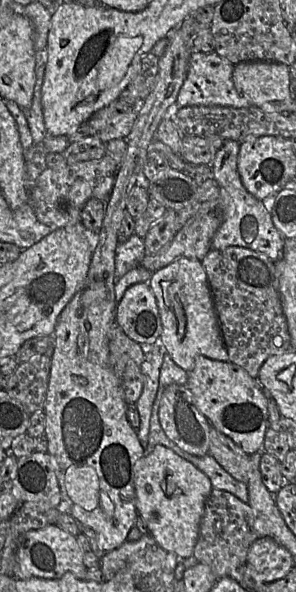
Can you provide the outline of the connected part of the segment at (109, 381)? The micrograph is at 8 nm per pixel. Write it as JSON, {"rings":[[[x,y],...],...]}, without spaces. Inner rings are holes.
{"rings":[[[179,27],[167,34],[168,46],[159,58],[159,72],[156,84],[149,96],[137,107],[137,119],[131,133],[127,136],[127,150],[116,173],[115,183],[106,204],[102,227],[93,251],[88,275],[84,286],[79,290],[58,318],[54,331],[54,352],[51,357],[48,390],[44,405],[45,432],[48,453],[52,457],[54,470],[62,496],[62,509],[75,520],[91,528],[97,535],[97,543],[103,552],[119,548],[125,541],[130,529],[135,526],[138,511],[134,483],[135,464],[145,455],[137,431],[129,424],[123,391],[113,371],[109,358],[109,333],[115,323],[114,286],[115,251],[118,245],[117,230],[123,218],[130,190],[136,186],[137,176],[142,172],[150,145],[155,139],[156,130],[168,109],[176,102],[179,91],[186,79],[189,59],[193,52],[191,39]]]}

